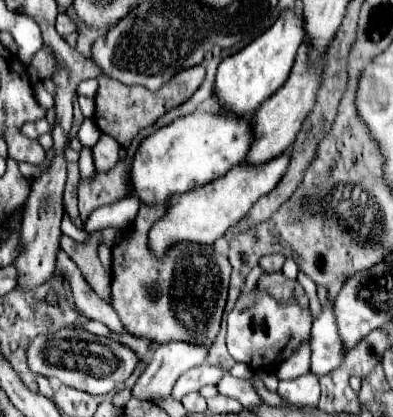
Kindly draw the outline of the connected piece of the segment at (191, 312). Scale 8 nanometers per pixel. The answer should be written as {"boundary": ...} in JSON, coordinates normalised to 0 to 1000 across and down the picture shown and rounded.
{"boundary":[[[438,477],[427,482],[427,492],[356,492],[356,506],[351,516],[341,520],[336,530],[336,544],[326,540],[316,568],[305,583],[285,588],[285,736],[295,741],[310,779],[321,784],[326,799],[346,803],[346,808],[372,808],[372,813],[387,813],[392,823],[427,823],[427,818],[483,818],[483,823],[499,823],[499,827],[539,827],[555,794],[560,794],[560,770],[565,770],[565,751],[570,751],[570,731],[575,731],[575,707],[580,707],[580,674],[585,674],[585,626],[580,616],[550,607],[539,592],[529,588],[478,588],[478,583],[458,583],[458,588],[438,588],[438,597],[427,597],[427,607],[407,621],[397,616],[382,597],[377,597],[377,554],[382,544],[427,506],[427,496],[438,492]]]}

